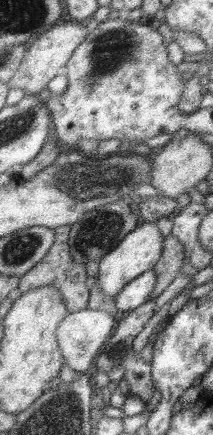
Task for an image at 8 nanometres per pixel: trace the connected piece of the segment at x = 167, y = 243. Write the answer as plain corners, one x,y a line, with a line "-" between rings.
168,234
163,236
163,249
161,255
152,268
156,283
147,300
154,300
169,283
175,279
177,273
180,273
181,265
183,265
186,257
183,255
183,244
173,236

